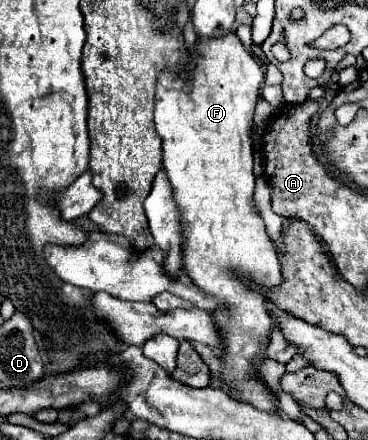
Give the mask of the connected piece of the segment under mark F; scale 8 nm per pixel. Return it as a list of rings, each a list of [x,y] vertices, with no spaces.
[[[227,33],[227,37],[211,37],[211,41],[197,41],[195,43],[195,51],[191,53],[191,61],[193,65],[193,71],[185,71],[185,75],[177,75],[173,73],[171,69],[163,69],[157,77],[157,85],[155,85],[155,127],[163,139],[163,167],[169,175],[169,181],[173,185],[173,199],[175,203],[179,205],[179,215],[181,215],[181,225],[183,225],[183,269],[187,269],[189,277],[193,279],[193,283],[203,289],[207,295],[213,295],[215,299],[221,301],[221,309],[217,309],[213,313],[217,325],[223,329],[223,339],[225,339],[225,347],[223,347],[223,365],[225,365],[225,371],[223,371],[223,379],[225,379],[225,385],[227,387],[235,387],[239,389],[237,391],[237,397],[239,401],[247,401],[251,403],[253,407],[257,409],[263,409],[263,411],[271,411],[275,413],[277,411],[277,403],[275,403],[275,397],[271,395],[271,391],[257,379],[255,371],[253,371],[253,365],[251,365],[251,359],[257,355],[265,355],[265,349],[267,349],[267,337],[269,337],[269,331],[271,331],[271,317],[269,317],[269,309],[271,309],[271,303],[267,301],[267,295],[263,293],[257,293],[253,289],[249,289],[249,283],[251,281],[257,281],[259,285],[263,287],[275,287],[281,283],[281,269],[279,269],[279,257],[277,257],[277,251],[265,231],[265,223],[255,207],[255,201],[253,201],[253,189],[255,189],[255,175],[253,175],[253,141],[249,137],[251,133],[251,119],[253,119],[253,109],[255,109],[255,101],[261,93],[261,85],[265,81],[265,71],[261,67],[261,63],[257,63],[257,59],[243,47],[241,39],[237,37],[237,33]]]

